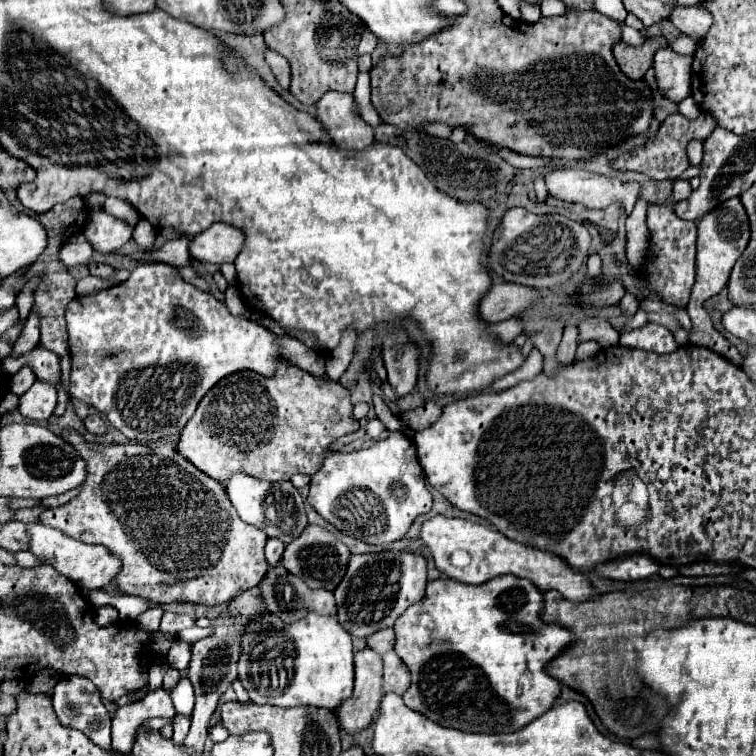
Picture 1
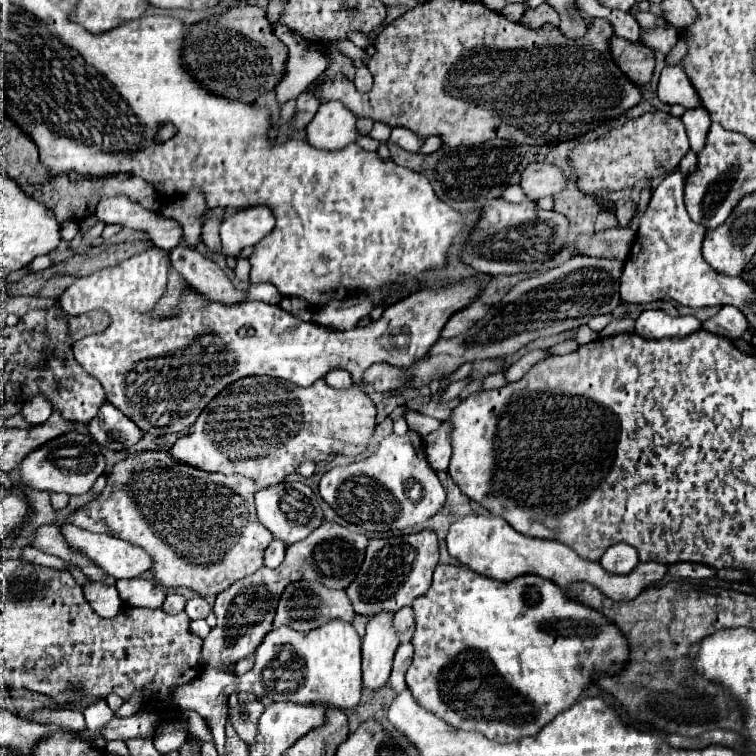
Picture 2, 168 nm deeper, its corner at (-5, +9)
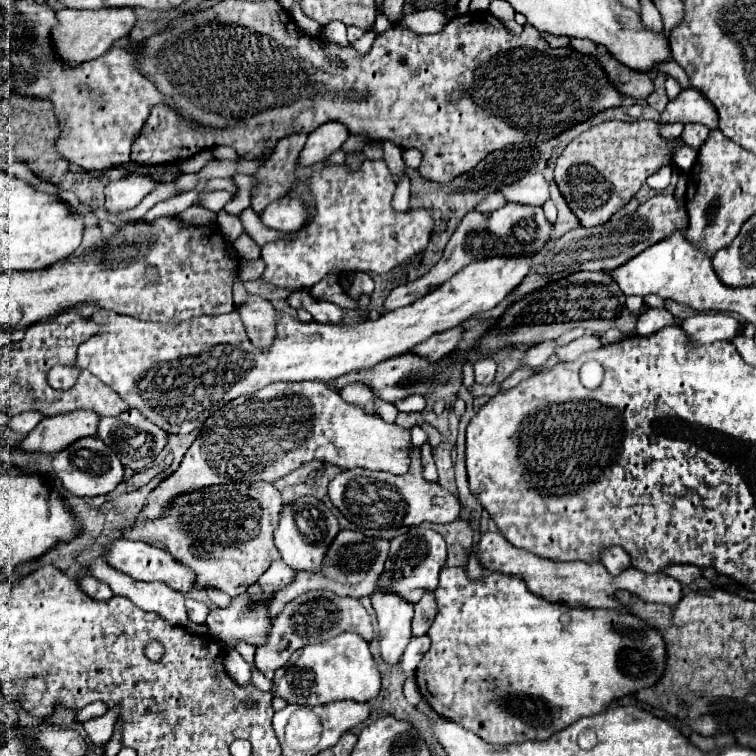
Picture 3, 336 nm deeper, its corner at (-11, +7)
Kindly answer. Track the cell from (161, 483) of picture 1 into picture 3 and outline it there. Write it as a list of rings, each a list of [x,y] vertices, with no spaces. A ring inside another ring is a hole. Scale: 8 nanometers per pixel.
[[[270,482],[216,484],[178,494],[164,508],[160,518],[150,520],[138,512],[136,518],[122,528],[122,536],[154,544],[172,554],[180,564],[196,572],[198,588],[214,588],[238,596],[268,570],[272,560],[280,558],[272,542],[280,508],[280,492]]]

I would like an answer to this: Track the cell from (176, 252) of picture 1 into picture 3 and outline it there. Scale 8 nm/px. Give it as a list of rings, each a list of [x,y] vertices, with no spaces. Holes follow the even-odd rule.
[[[248,294],[246,302],[236,306],[236,310],[246,326],[250,340],[266,348],[274,336],[274,324],[276,324],[274,306],[256,294]]]

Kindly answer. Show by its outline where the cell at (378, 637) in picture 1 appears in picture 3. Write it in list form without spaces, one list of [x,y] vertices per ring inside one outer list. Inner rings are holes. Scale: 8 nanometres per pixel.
[[[428,592],[428,596],[422,596],[422,600],[414,606],[412,636],[424,636],[432,624],[432,616],[436,616],[436,600],[434,594]]]

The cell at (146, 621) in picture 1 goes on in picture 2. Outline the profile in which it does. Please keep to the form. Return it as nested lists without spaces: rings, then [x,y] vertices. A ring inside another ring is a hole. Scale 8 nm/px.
[[[168,594],[162,610],[166,614],[178,614],[178,612],[184,610],[184,606],[186,606],[186,598],[182,594]]]

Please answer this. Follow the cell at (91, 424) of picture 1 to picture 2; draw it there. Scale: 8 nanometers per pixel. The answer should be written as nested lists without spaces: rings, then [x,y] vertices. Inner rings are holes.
[[[108,402],[98,410],[98,416],[90,420],[88,432],[94,442],[114,452],[132,448],[144,436],[144,432],[138,430],[138,426],[130,422],[130,418],[126,418],[118,408],[110,406]]]

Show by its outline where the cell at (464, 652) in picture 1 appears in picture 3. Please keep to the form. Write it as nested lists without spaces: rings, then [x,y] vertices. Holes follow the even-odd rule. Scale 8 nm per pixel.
[[[458,566],[442,568],[434,596],[438,614],[428,630],[432,646],[416,672],[422,698],[434,712],[456,720],[490,744],[546,740],[578,718],[602,712],[614,698],[656,684],[664,672],[662,636],[628,612],[570,608],[532,594],[516,576],[488,572],[482,578],[470,578],[466,568]]]

